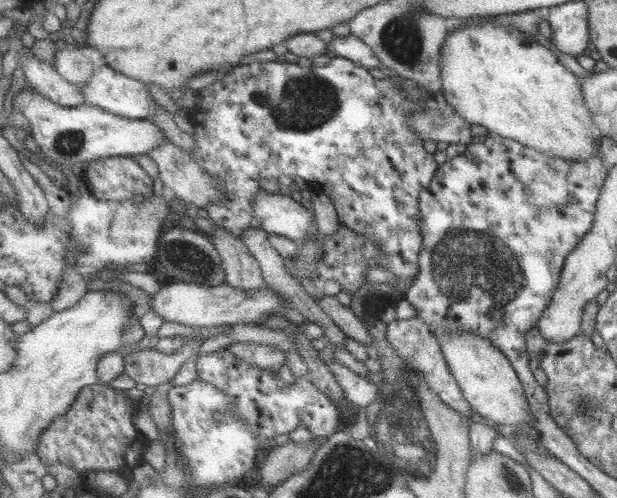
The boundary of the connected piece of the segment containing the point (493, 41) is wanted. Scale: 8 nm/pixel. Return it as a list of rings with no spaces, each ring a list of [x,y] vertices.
[[[496,23],[470,25],[470,27],[462,27],[449,33],[446,42],[442,47],[443,56],[441,57],[440,62],[442,68],[443,92],[445,93],[448,102],[450,105],[454,106],[454,109],[456,109],[462,117],[466,118],[466,121],[470,122],[470,124],[479,124],[486,128],[487,132],[521,142],[523,145],[526,145],[539,153],[546,153],[551,157],[560,157],[570,161],[582,161],[588,159],[588,157],[594,157],[594,155],[601,157],[600,152],[598,152],[600,146],[598,146],[596,142],[597,131],[591,120],[590,112],[588,108],[586,108],[582,90],[580,90],[579,77],[568,71],[560,64],[554,53],[536,43],[534,39],[529,38],[527,42],[524,42],[526,37],[526,34],[521,33],[514,26],[504,26]]]

